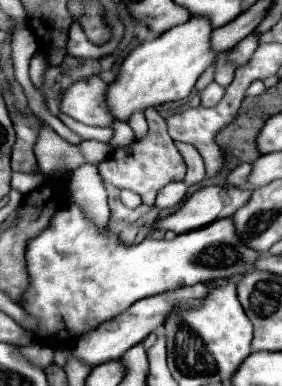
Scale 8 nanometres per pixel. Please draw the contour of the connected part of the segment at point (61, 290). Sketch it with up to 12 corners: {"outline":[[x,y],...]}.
{"outline":[[57,212],[23,308],[77,340],[141,298],[243,276],[233,218],[125,246]]}

